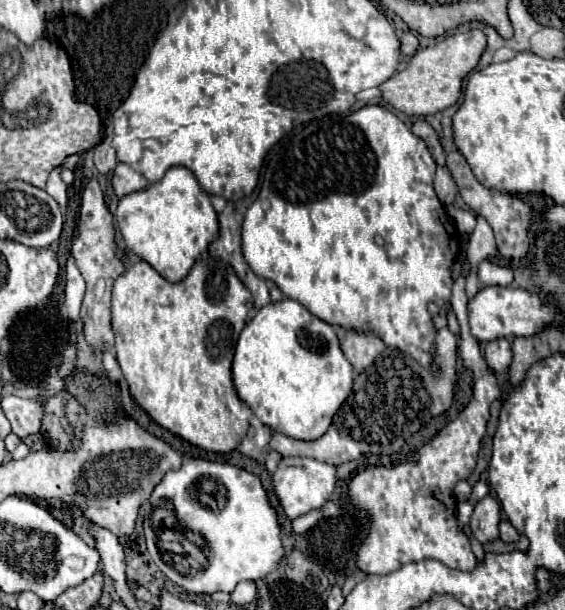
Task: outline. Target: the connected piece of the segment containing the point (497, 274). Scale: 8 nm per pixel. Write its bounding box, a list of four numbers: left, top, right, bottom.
[479,261,513,285]

